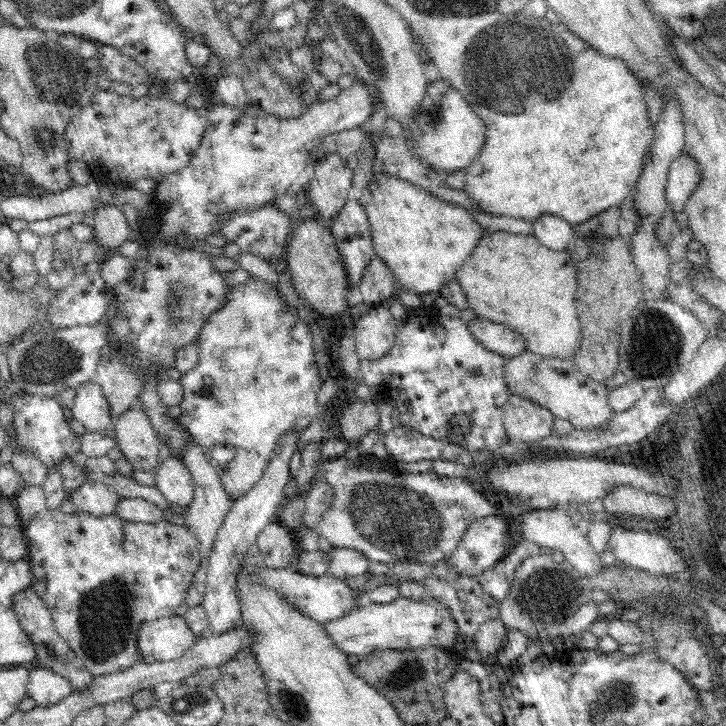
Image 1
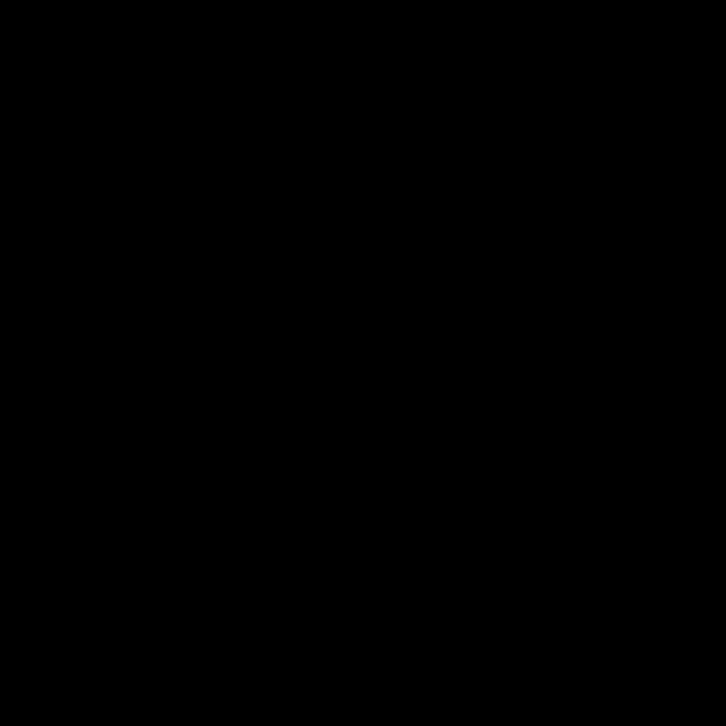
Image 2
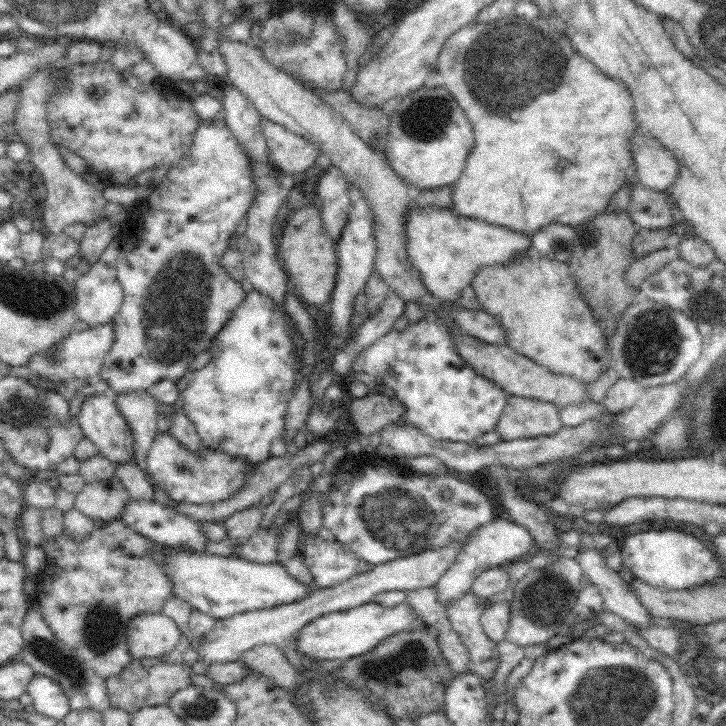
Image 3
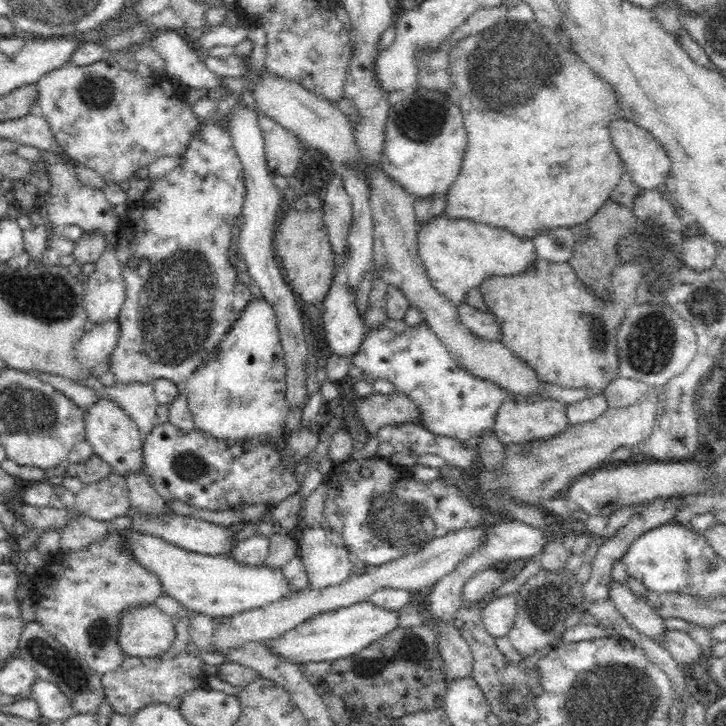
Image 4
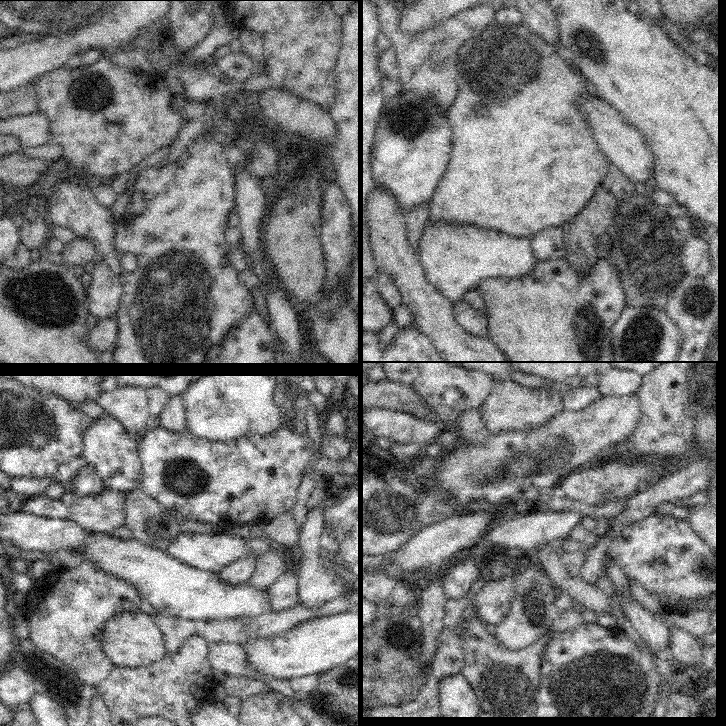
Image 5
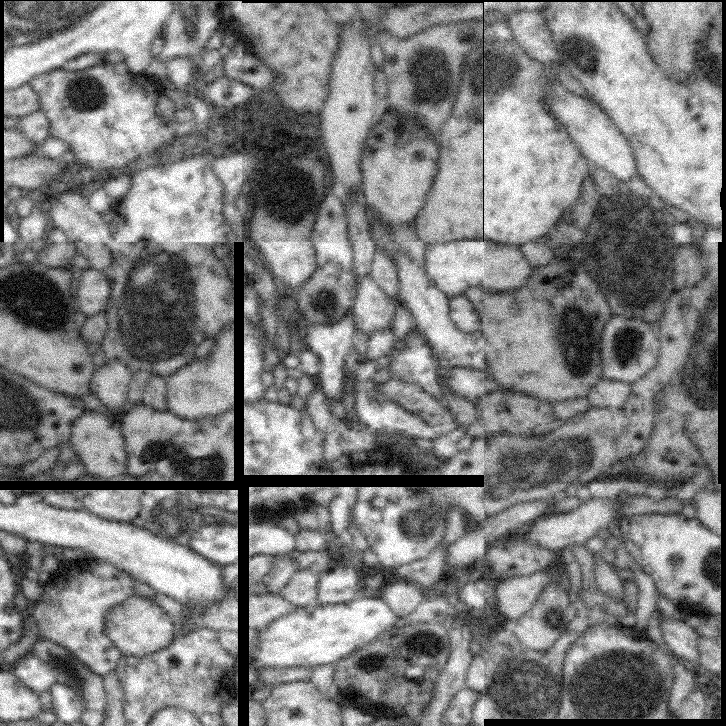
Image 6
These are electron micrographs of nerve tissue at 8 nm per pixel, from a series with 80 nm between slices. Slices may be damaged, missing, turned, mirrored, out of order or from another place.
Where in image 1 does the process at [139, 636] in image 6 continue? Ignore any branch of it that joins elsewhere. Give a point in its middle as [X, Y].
[166, 639]

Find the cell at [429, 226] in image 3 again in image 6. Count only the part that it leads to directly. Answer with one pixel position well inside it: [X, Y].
[477, 255]

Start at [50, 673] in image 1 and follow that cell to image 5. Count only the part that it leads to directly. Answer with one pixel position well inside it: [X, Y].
[51, 718]

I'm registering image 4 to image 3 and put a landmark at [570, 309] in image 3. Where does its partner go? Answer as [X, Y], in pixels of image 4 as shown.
[570, 309]

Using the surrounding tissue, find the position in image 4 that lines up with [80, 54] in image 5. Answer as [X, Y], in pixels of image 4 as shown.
[86, 54]

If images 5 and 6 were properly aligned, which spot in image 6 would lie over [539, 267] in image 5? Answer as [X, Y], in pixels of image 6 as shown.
[524, 272]

